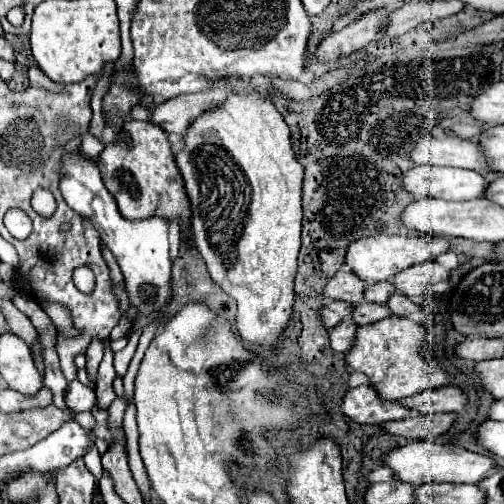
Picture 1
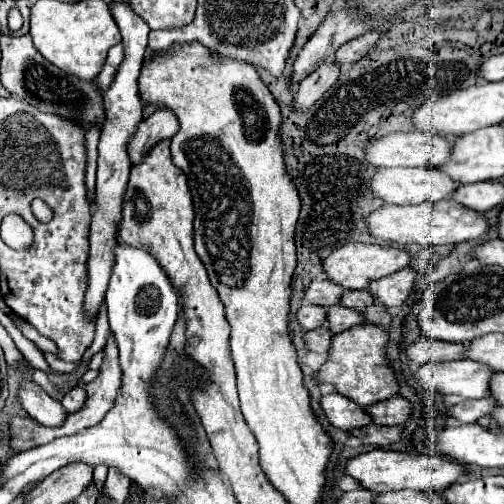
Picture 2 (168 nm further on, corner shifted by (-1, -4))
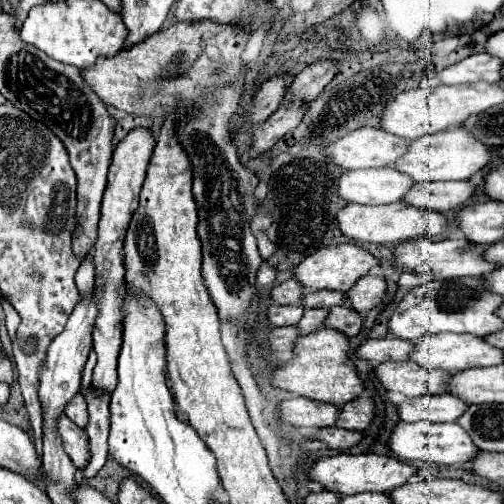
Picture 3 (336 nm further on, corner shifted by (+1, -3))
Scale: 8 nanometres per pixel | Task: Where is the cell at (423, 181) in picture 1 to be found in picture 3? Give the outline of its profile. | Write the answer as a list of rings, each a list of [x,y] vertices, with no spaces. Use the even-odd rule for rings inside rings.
[[[393,167],[381,169],[357,169],[341,175],[337,191],[343,199],[361,205],[387,205],[403,201],[405,193],[415,185],[405,173],[397,173]]]

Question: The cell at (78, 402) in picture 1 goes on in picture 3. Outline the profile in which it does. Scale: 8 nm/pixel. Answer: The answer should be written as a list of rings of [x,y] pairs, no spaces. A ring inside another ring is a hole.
[[[77,393],[77,397],[73,397],[73,401],[69,401],[69,405],[65,405],[65,415],[77,423],[79,427],[85,427],[87,423],[87,401],[83,397],[83,393]]]

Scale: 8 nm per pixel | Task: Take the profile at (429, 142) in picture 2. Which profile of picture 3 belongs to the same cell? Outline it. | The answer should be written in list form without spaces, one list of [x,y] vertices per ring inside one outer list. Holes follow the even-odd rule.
[[[363,127],[325,147],[325,153],[339,167],[365,169],[393,165],[405,149],[409,149],[405,137],[385,133],[383,129]]]

